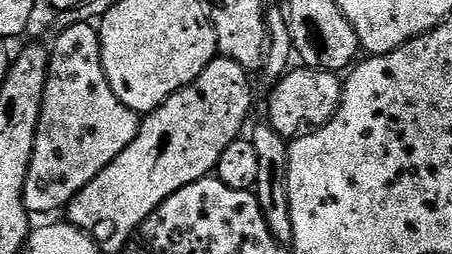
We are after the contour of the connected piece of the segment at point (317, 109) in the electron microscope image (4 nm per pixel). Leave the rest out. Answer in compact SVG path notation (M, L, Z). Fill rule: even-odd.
M317 68L291 69L277 79L274 91L270 94L270 103L266 110L270 113L268 124L280 136L293 140L311 128L317 128L332 120L342 103L343 79L333 70L319 70Z

